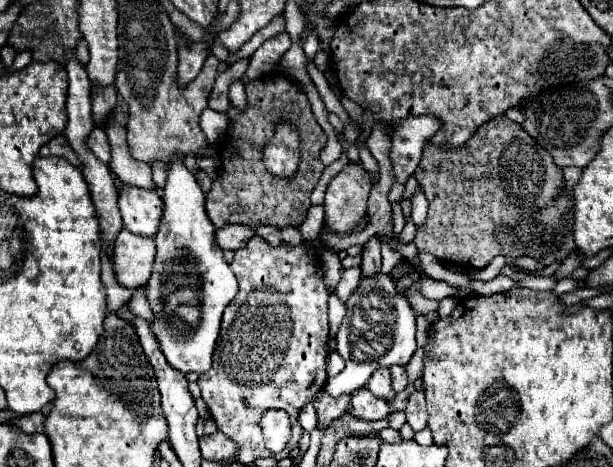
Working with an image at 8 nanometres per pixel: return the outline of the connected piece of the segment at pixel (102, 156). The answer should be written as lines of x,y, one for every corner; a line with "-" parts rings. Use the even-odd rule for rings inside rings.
93,129
91,131
91,135
87,137
87,147
89,147
89,151
101,161
101,163
109,163
109,153
111,153
111,149
109,149
109,141
107,141
107,135
105,135
105,131
103,129

